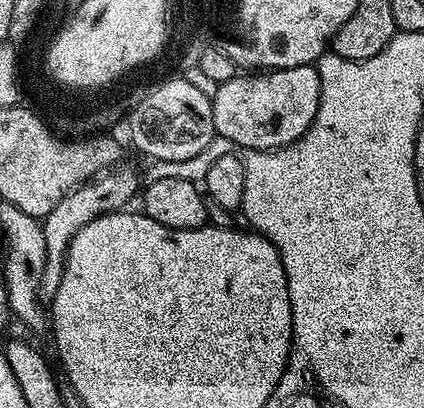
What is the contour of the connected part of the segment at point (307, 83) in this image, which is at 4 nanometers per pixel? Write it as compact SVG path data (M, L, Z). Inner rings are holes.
M310 64L278 68L263 74L237 74L233 80L216 85L212 113L216 136L237 149L271 150L292 144L314 122L320 101L320 79ZM248 75L248 76L244 76Z

